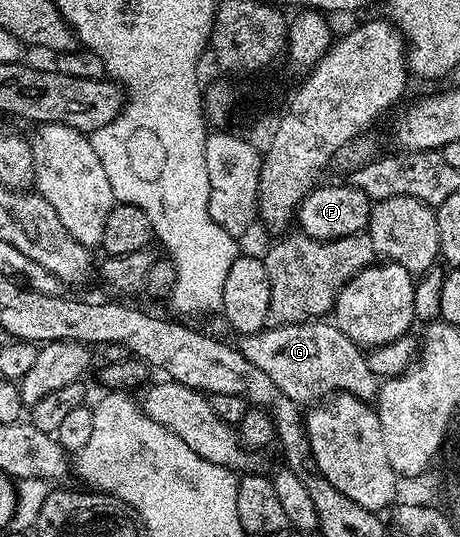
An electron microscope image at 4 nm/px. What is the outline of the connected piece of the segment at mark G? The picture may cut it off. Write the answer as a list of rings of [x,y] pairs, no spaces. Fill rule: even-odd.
[[[319,319],[308,320],[306,324],[269,326],[240,337],[239,347],[243,355],[255,362],[281,393],[298,406],[312,405],[330,394],[358,396],[366,402],[376,397],[379,378],[371,370],[366,353],[351,342],[336,323]]]

